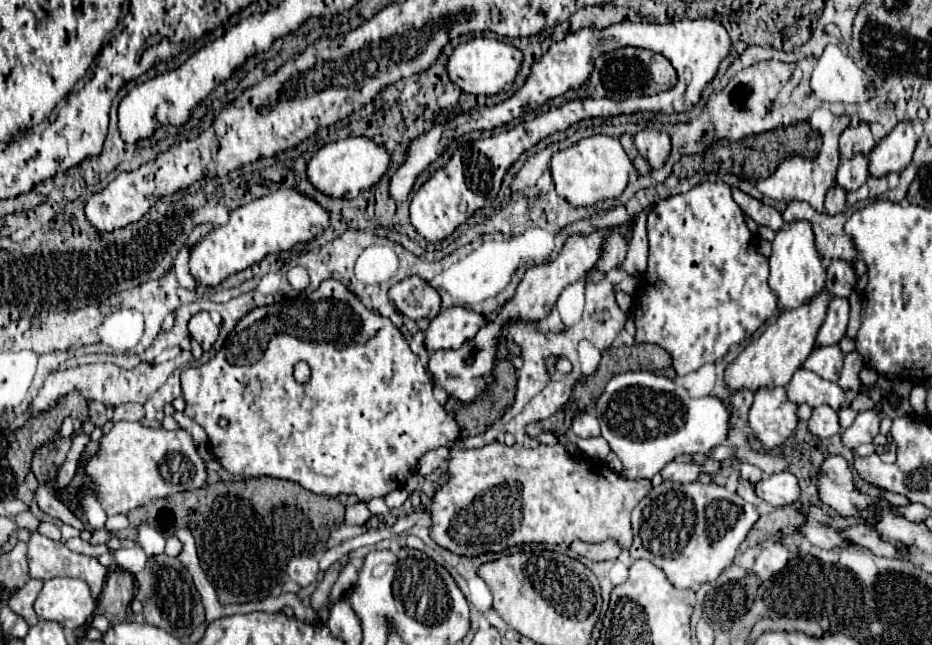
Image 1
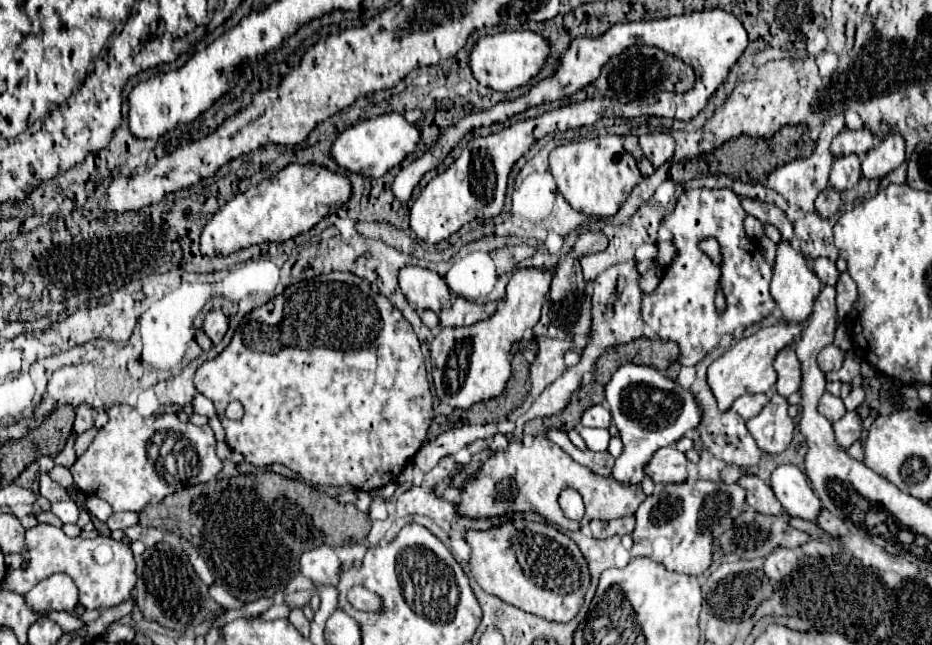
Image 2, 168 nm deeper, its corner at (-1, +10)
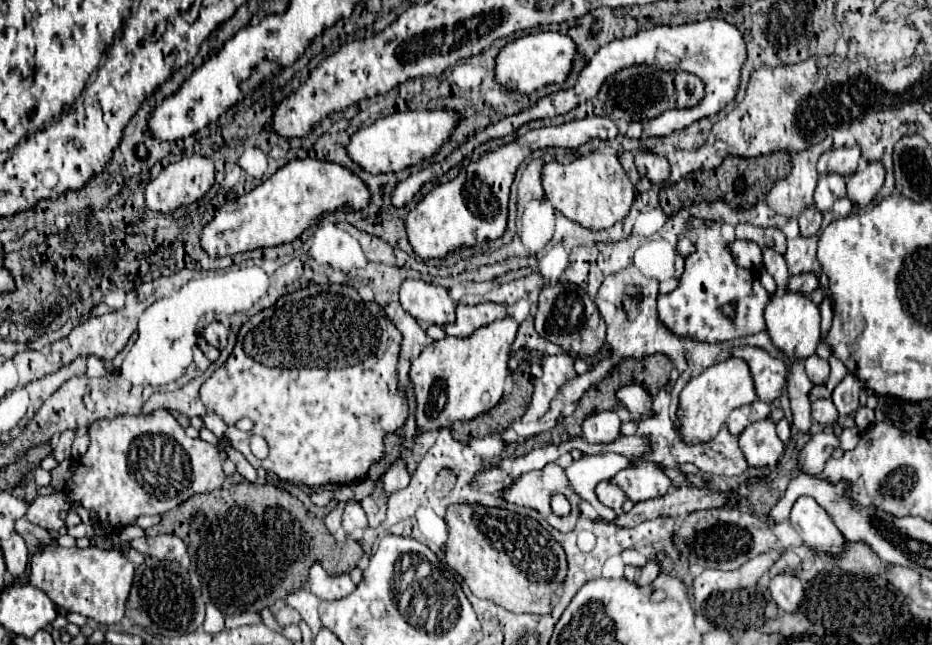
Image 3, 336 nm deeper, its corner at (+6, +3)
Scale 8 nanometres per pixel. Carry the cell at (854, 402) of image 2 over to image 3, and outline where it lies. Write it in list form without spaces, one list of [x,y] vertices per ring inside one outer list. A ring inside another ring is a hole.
[[[847,374],[833,390],[833,404],[839,410],[839,416],[849,416],[859,408],[859,390],[861,384],[853,374]]]

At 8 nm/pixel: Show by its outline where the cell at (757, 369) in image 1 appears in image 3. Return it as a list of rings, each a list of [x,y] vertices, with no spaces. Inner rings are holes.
[[[727,358],[723,362],[717,362],[709,366],[705,372],[695,376],[681,392],[681,410],[679,410],[679,422],[677,430],[683,434],[687,442],[709,442],[715,438],[721,430],[721,426],[727,422],[731,410],[743,404],[751,404],[757,398],[753,378],[749,372],[749,366],[743,358]]]

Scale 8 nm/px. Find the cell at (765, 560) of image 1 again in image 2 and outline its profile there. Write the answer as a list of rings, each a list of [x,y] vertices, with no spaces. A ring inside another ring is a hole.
[[[776,549],[772,551],[766,559],[764,559],[764,573],[772,579],[772,581],[782,581],[784,577],[788,577],[794,567],[798,563],[798,555],[792,549]]]

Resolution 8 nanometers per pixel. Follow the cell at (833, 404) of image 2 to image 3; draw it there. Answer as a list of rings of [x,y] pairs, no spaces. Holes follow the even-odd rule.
[[[815,400],[811,414],[813,414],[813,420],[823,426],[831,426],[837,420],[837,408],[831,400]]]

